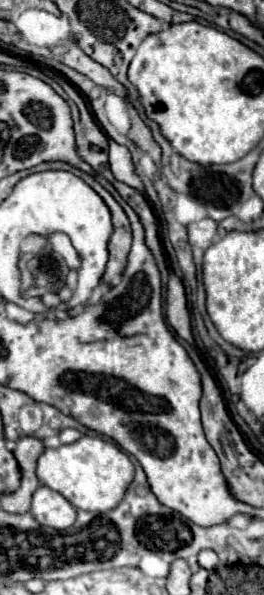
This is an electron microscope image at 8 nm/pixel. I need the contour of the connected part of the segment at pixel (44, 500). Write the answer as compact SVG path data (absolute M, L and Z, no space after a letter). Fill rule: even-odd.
M40 485L34 491L30 513L40 525L54 527L58 531L68 529L76 521L76 509L68 503L68 499L46 485Z

